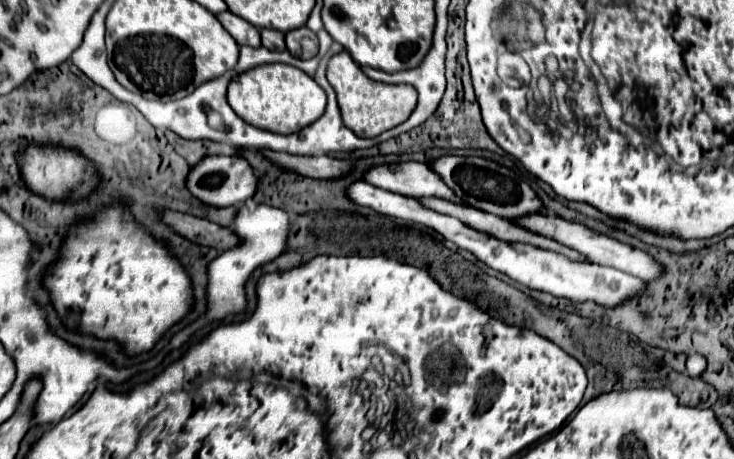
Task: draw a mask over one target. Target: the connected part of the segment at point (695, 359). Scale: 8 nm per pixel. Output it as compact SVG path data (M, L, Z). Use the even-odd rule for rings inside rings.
M693 353L693 355L687 355L687 375L689 377L699 377L705 373L707 369L707 359L699 353Z

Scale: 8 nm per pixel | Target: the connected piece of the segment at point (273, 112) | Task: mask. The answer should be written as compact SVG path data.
M275 63L275 65L259 65L251 71L235 75L229 83L227 101L231 109L253 127L269 129L273 133L297 133L299 129L311 125L323 115L327 95L313 81L313 77L301 73L295 67Z

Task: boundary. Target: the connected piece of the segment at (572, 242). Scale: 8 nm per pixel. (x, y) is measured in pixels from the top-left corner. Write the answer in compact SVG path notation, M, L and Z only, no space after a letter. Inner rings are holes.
M525 215L525 219L517 219L513 223L519 225L519 227L525 227L527 231L533 231L537 235L545 235L547 239L553 239L553 241L569 247L569 249L575 249L575 251L579 251L581 255L585 255L593 263L615 267L619 271L631 273L631 275L639 277L641 281L651 281L651 279L657 279L661 275L661 265L657 265L647 253L643 253L639 249L631 249L629 245L619 243L617 239L601 235L601 233L597 233L593 229L587 229L581 223L571 223L571 221L561 219L557 215Z

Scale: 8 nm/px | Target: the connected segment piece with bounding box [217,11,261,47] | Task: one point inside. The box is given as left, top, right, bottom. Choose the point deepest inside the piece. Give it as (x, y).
(244, 33)

